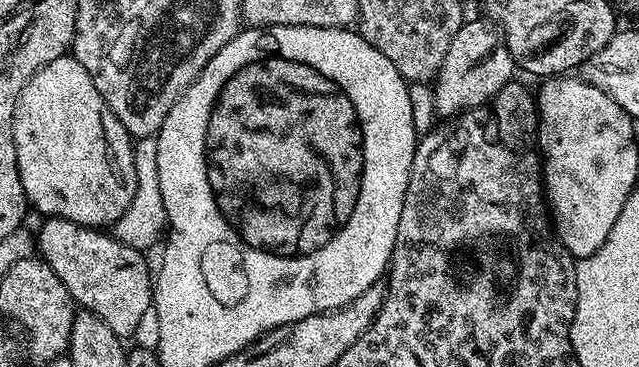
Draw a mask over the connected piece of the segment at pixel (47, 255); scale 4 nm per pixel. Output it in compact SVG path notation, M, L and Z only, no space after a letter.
M48 218L44 223L47 224L40 229L39 235L37 231L37 249L43 262L51 266L57 277L61 277L61 281L69 289L71 298L76 304L86 304L96 315L100 315L120 339L130 340L130 335L138 333L143 318L146 315L148 318L153 307L153 267L147 264L147 259L143 256L146 254L140 248L125 245L110 234L98 235L101 234L98 230L80 227L78 223L53 218Z

